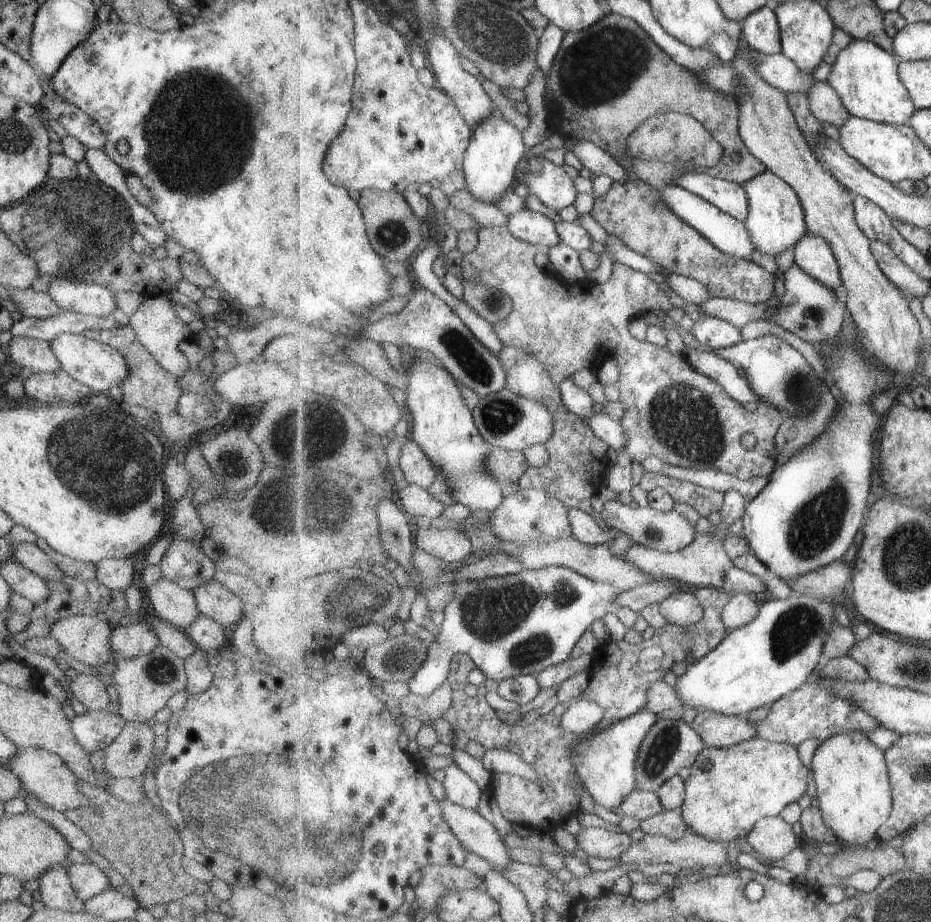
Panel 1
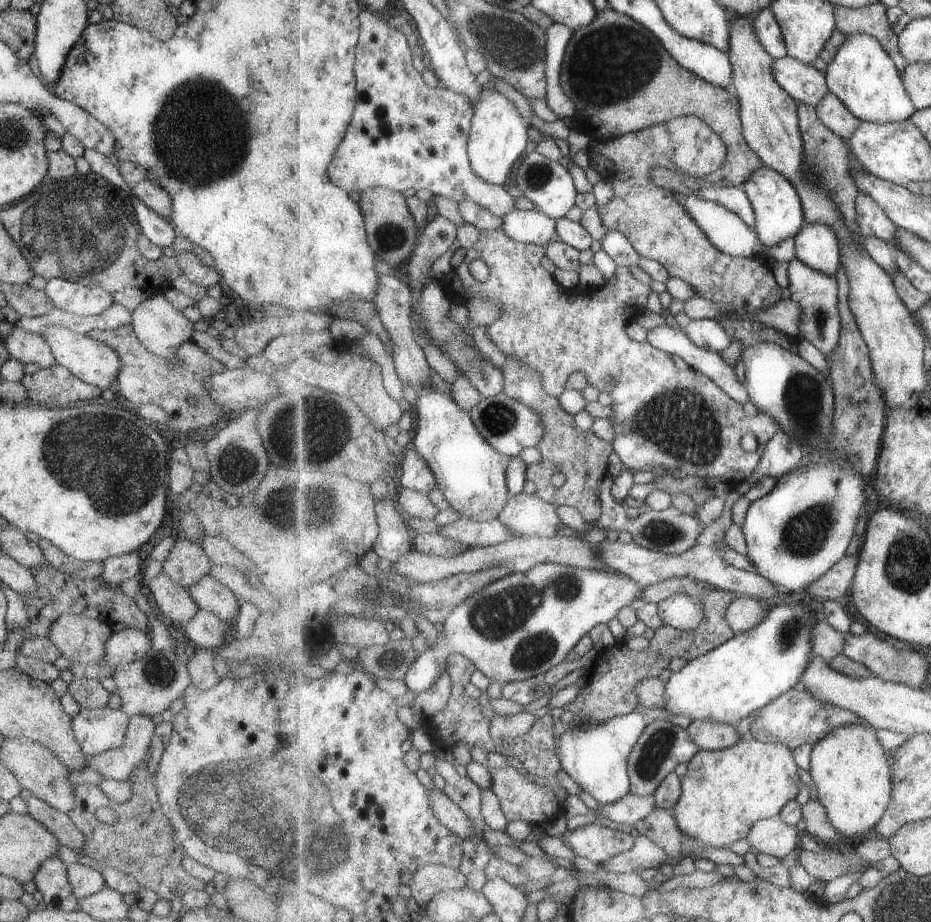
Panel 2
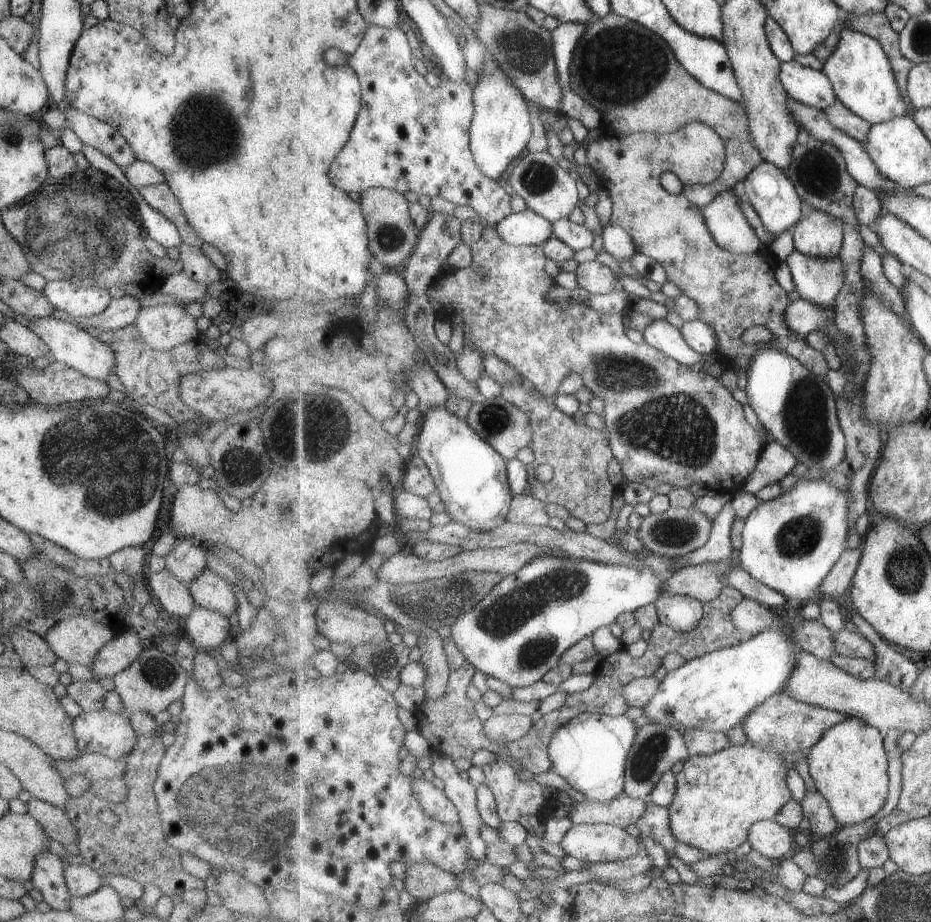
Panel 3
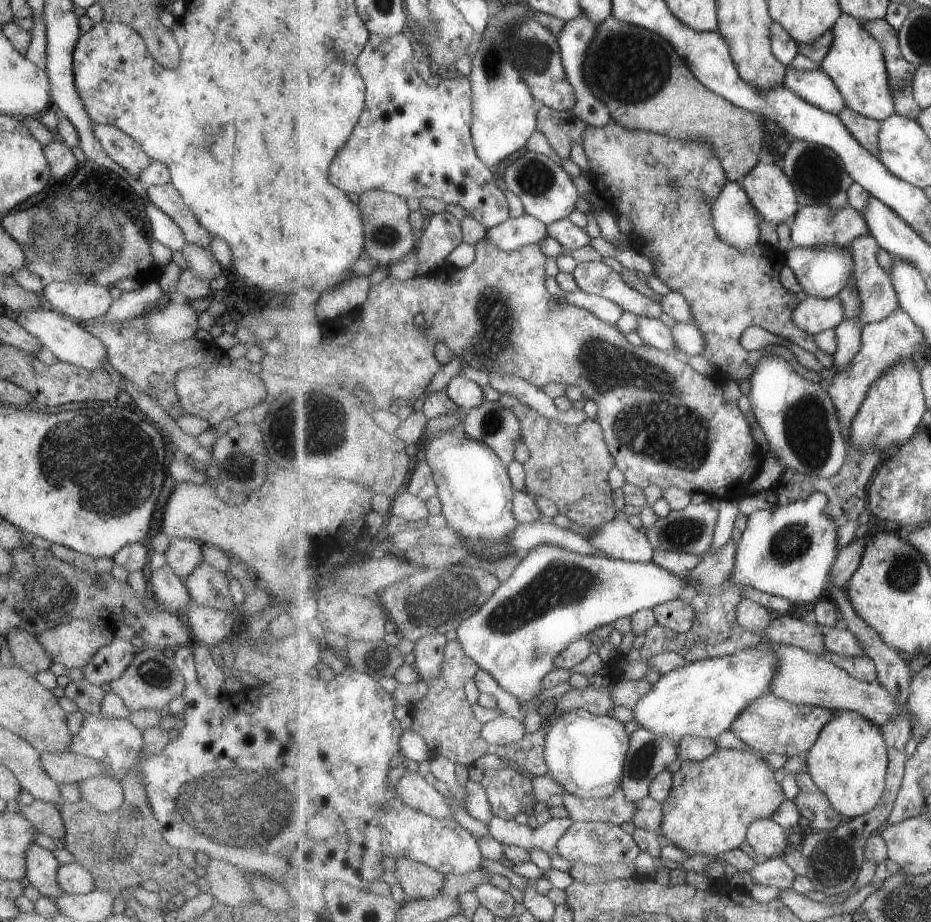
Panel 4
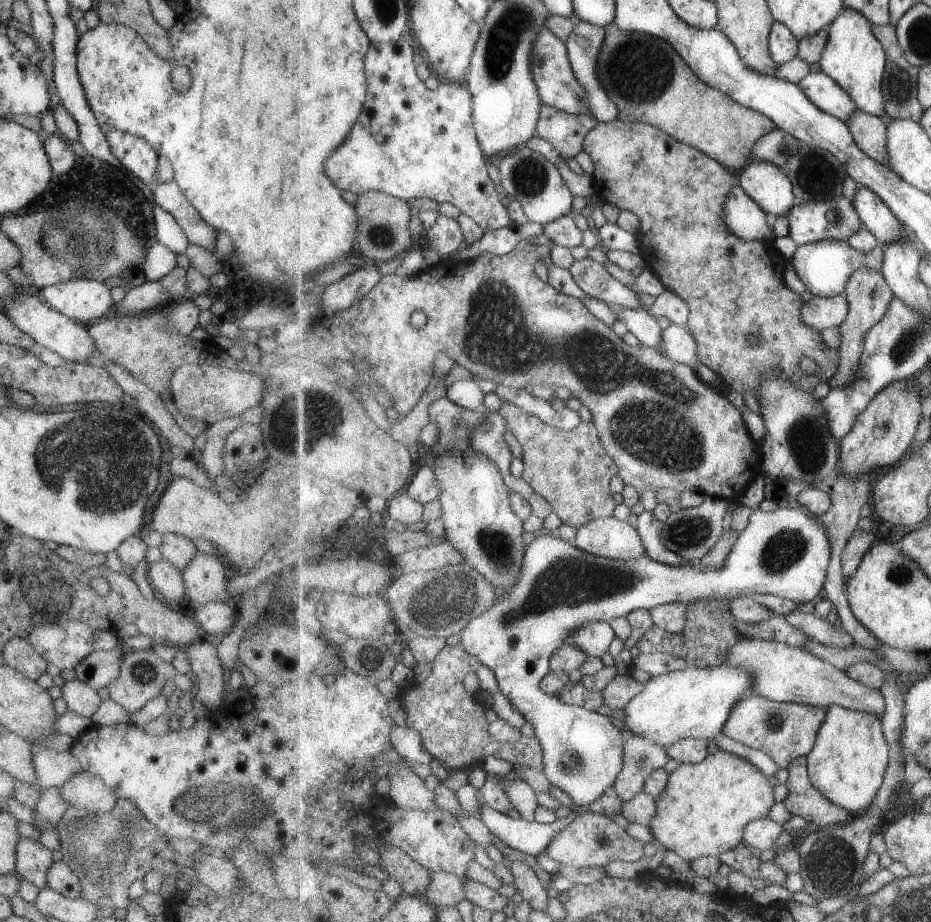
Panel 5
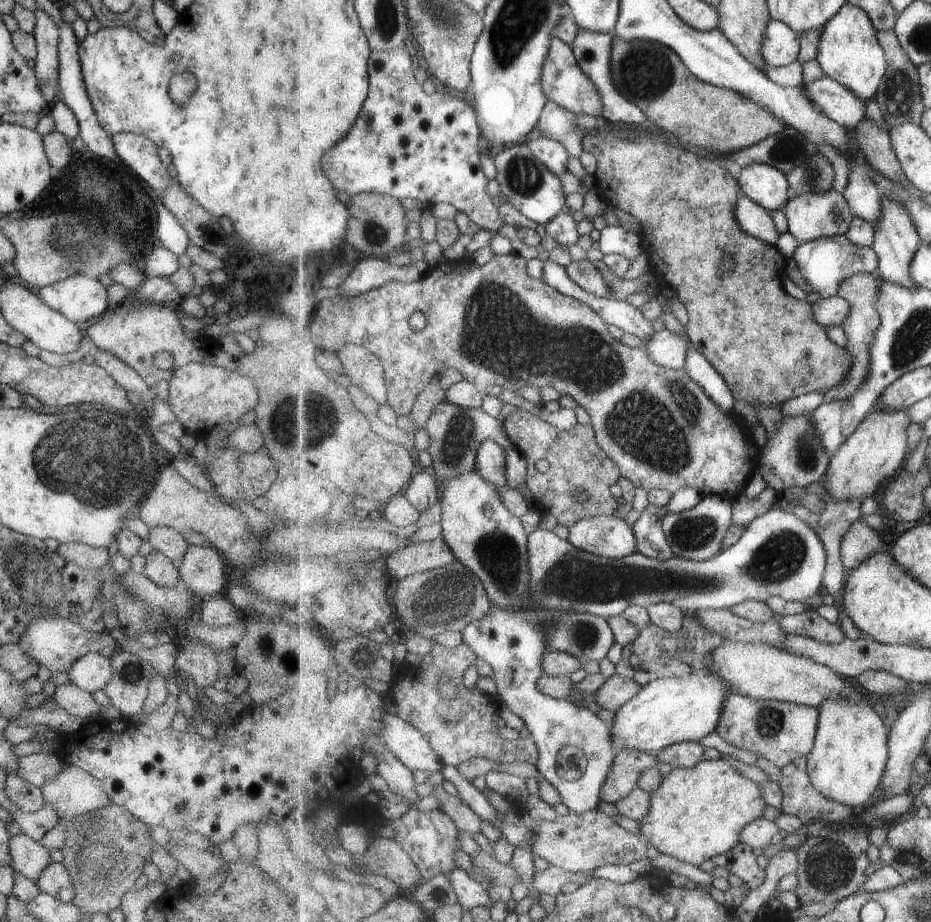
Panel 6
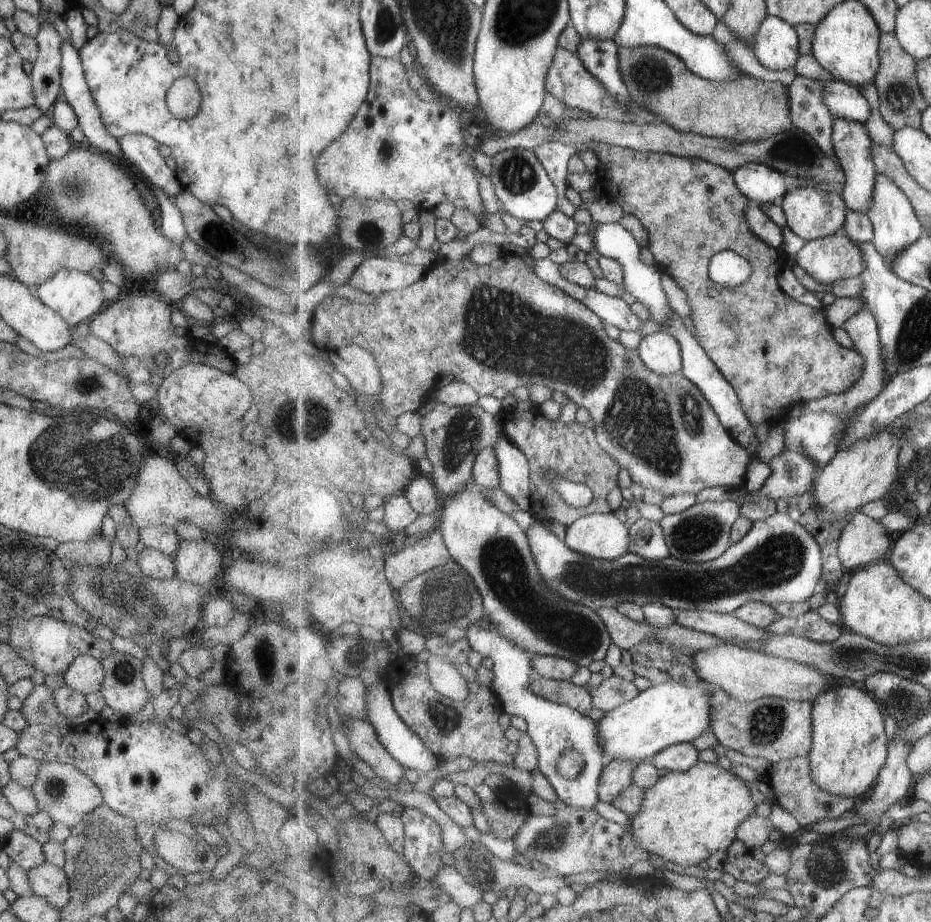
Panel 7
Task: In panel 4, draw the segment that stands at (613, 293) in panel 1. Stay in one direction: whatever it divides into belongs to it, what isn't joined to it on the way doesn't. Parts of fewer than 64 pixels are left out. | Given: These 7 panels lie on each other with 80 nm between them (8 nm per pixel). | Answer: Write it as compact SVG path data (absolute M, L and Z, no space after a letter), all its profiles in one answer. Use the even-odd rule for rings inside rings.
M481 240L475 245L476 258L475 262L465 268L453 268L449 264L437 269L431 276L413 277L408 280L396 280L393 276L388 275L381 283L377 284L370 291L367 303L358 312L350 313L349 315L339 316L337 319L325 321L318 334L312 335L311 344L314 353L314 364L312 370L318 373L325 382L329 382L329 378L334 378L339 381L341 386L346 387L346 391L353 391L358 386L367 393L370 397L369 402L377 408L377 410L388 410L388 408L396 401L413 400L413 403L425 392L427 385L431 382L431 378L438 371L440 365L434 359L435 348L437 344L444 340L448 348L458 354L462 361L487 374L491 372L499 372L503 376L519 376L527 382L531 382L538 388L544 387L549 383L563 383L566 385L580 387L584 393L584 400L592 398L598 405L597 421L605 430L607 444L609 444L611 454L616 459L616 466L622 471L626 478L626 482L640 487L641 489L655 484L661 490L669 489L670 487L678 487L686 492L705 492L712 498L718 500L723 499L741 499L749 494L749 485L751 480L758 474L763 460L765 460L766 452L757 444L757 440L753 438L753 430L749 426L749 420L743 412L738 401L725 400L725 390L718 376L703 376L699 374L695 368L689 366L686 361L683 361L673 353L655 349L650 345L633 346L625 334L619 332L616 324L603 322L589 312L585 308L570 306L569 304L559 304L559 300L547 290L547 274L545 274L545 262L547 256L543 253L539 243L523 246L518 250L501 250L497 244L493 244L491 240ZM421 312L427 318L427 322L423 328L417 328L412 324L415 314Z

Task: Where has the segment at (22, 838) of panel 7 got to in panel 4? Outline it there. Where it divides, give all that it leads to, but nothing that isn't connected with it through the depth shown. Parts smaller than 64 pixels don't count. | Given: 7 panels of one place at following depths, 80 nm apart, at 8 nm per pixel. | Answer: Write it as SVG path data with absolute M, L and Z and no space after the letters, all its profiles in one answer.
M33 843L25 850L25 878L27 882L37 889L41 897L46 897L49 902L57 900L63 892L57 884L57 858L52 852Z

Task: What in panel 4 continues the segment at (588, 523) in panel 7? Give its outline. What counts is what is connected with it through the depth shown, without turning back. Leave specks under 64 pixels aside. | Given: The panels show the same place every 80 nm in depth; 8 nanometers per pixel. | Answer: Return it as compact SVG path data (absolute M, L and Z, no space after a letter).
M622 516L598 526L588 538L601 556L643 563L654 561L655 550L644 529L635 528Z

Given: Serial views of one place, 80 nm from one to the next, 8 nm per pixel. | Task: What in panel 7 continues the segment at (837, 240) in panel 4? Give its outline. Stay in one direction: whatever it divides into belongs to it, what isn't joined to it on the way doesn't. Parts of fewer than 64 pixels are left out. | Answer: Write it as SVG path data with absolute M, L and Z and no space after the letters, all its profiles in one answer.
M814 186L789 189L782 199L782 206L787 216L788 226L795 234L808 241L837 235L844 229L849 214L849 208L841 193L826 192Z

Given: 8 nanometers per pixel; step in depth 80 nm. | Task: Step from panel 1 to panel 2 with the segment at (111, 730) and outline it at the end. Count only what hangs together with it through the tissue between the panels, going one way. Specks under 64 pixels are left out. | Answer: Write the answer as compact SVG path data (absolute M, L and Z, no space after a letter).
M83 709L71 717L72 733L87 755L118 749L124 743L128 717L121 709Z

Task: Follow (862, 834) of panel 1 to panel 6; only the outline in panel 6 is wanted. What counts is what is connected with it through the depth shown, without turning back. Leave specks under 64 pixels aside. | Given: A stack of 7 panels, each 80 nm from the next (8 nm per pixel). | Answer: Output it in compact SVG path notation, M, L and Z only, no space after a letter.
M839 698L839 700L827 700L819 708L821 714L819 714L814 750L807 757L811 783L827 798L860 810L863 806L867 806L871 796L874 796L886 772L890 758L890 734L886 723L867 700Z

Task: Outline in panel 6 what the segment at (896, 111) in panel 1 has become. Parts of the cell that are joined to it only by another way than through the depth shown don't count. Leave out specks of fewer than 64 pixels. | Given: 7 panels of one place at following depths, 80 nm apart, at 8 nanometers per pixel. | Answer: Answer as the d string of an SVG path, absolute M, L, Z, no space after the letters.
M847 2L839 14L827 22L817 60L824 75L853 90L863 102L878 98L879 86L888 68L886 52L879 43L870 15L859 6Z

